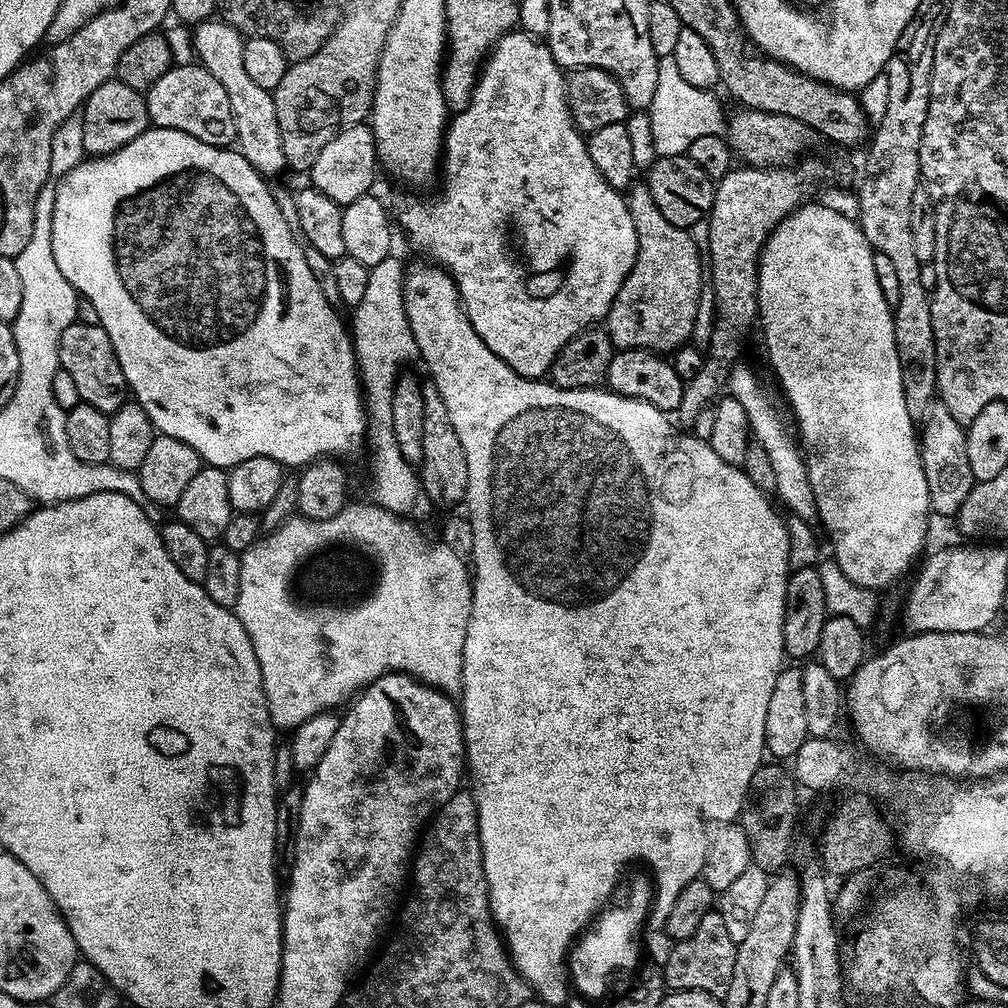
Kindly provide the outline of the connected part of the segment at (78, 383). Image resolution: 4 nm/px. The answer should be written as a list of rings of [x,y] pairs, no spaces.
[[[71,324],[62,330],[60,339],[60,366],[63,375],[72,379],[72,388],[85,404],[94,406],[94,410],[106,413],[118,411],[129,399],[130,389],[122,374],[122,366],[118,366],[118,358],[114,354],[114,346],[100,325]]]

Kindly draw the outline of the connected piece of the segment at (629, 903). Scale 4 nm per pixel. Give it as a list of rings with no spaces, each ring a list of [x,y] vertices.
[[[647,873],[636,875],[630,882],[624,904],[605,909],[573,943],[569,951],[568,973],[571,985],[576,986],[581,997],[588,1000],[600,997],[607,990],[609,977],[614,972],[630,970],[639,962],[641,932],[653,902],[653,879]]]

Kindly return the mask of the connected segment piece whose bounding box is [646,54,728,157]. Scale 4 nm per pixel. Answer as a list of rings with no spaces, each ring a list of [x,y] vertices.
[[[672,54],[658,58],[657,89],[651,106],[646,109],[652,129],[655,152],[659,156],[674,157],[687,153],[688,148],[702,136],[725,137],[728,131],[727,115],[723,112],[713,91],[694,87],[679,73],[678,62]]]

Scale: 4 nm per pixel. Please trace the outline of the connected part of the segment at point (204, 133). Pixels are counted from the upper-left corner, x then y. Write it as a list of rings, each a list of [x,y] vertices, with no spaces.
[[[177,63],[166,74],[162,74],[154,86],[148,88],[149,121],[157,128],[182,130],[206,146],[222,148],[231,145],[236,138],[236,127],[234,114],[230,110],[230,98],[226,98],[226,88],[199,63],[191,63]]]

